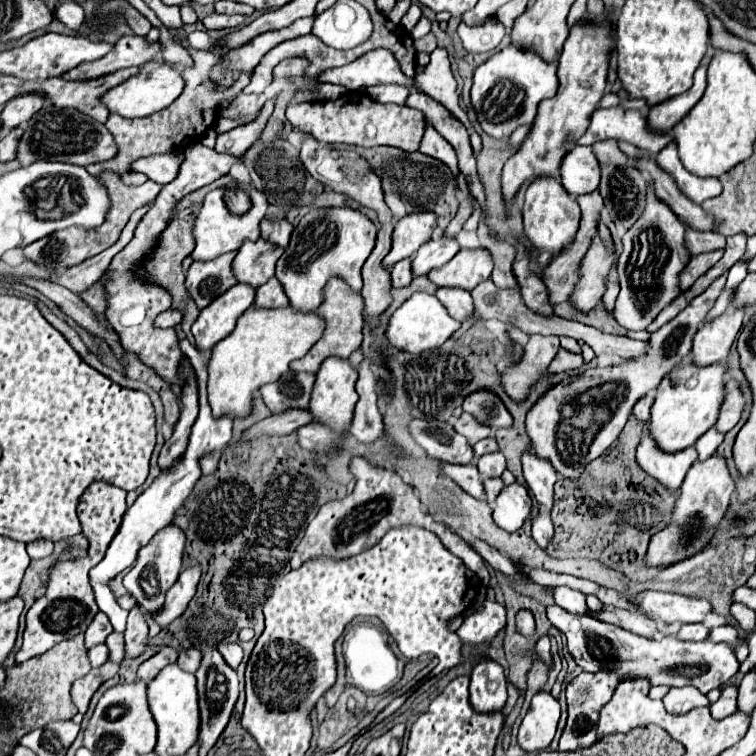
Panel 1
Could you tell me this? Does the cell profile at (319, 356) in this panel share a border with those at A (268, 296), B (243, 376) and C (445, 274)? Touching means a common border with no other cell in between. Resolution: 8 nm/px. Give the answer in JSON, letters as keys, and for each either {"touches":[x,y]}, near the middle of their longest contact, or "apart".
{"A":"apart","B":{"touches":[316,341]},"C":"apart"}

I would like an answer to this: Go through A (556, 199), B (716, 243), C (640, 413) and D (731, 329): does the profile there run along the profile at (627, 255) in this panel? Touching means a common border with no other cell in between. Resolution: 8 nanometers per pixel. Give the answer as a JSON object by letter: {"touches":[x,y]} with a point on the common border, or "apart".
{"A":"apart","B":{"touches":[685,244]},"C":"apart","D":"apart"}

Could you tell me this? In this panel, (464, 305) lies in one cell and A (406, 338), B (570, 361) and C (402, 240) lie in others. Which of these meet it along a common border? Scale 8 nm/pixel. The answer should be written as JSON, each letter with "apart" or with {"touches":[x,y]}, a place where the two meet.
{"A":{"touches":[446,309]},"B":"apart","C":"apart"}

